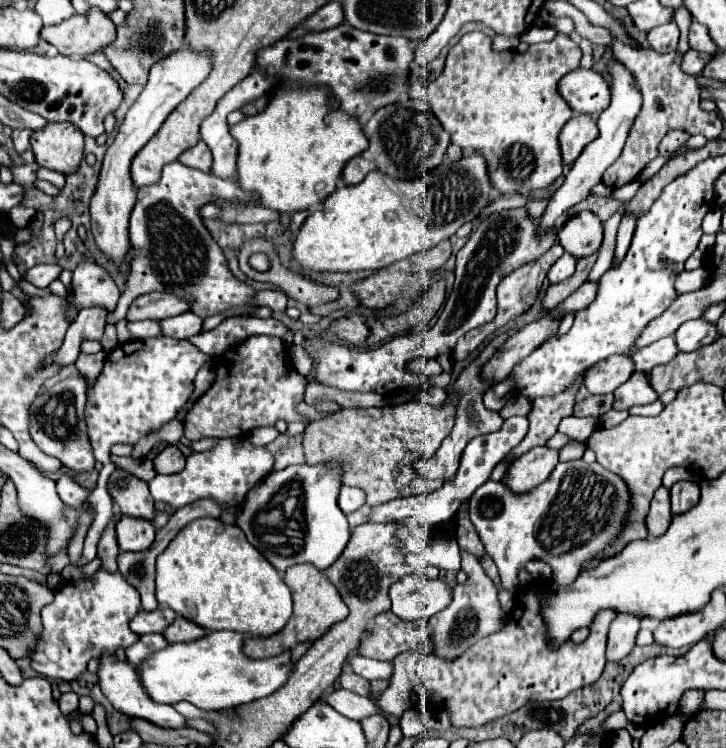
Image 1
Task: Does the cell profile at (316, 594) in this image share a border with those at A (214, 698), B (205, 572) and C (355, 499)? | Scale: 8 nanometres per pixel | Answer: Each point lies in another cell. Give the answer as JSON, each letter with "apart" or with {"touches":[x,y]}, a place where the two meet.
{"A":{"touches":[261,658]},"B":{"touches":[288,619]},"C":"apart"}

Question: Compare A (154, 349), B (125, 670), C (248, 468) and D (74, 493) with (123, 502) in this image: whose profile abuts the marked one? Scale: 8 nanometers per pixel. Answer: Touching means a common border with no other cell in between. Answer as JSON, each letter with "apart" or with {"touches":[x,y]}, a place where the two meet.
{"A":{"touches":[108,489]},"B":"apart","C":{"touches":[150,492]},"D":"apart"}

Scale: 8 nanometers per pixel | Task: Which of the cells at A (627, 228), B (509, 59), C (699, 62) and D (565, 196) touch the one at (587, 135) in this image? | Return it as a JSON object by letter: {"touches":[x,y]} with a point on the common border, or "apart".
{"A":"apart","B":{"touches":[558,139]},"C":"apart","D":{"touches":[590,141]}}

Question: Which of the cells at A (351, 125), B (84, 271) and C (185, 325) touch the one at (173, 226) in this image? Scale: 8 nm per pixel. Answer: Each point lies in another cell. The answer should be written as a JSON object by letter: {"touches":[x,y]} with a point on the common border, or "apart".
{"A":{"touches":[248,191]},"B":{"touches":[117,303]},"C":{"touches":[197,315]}}

